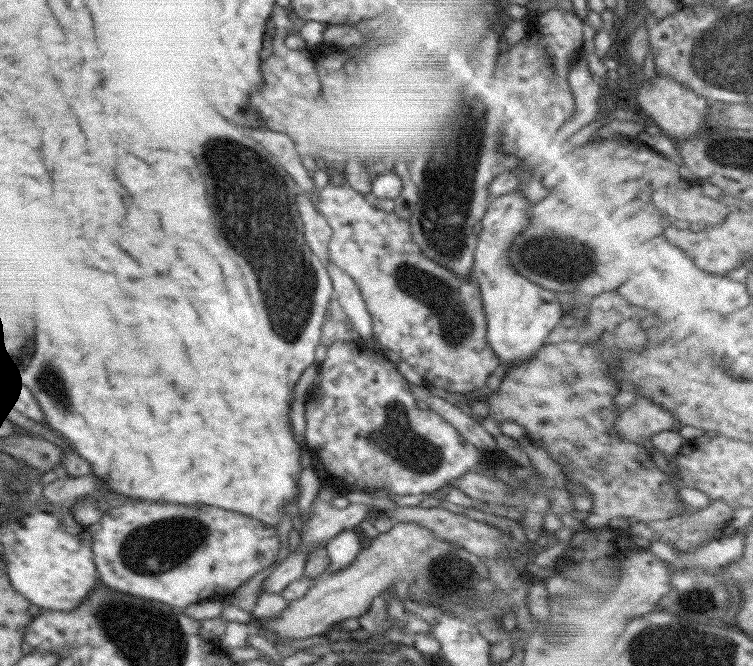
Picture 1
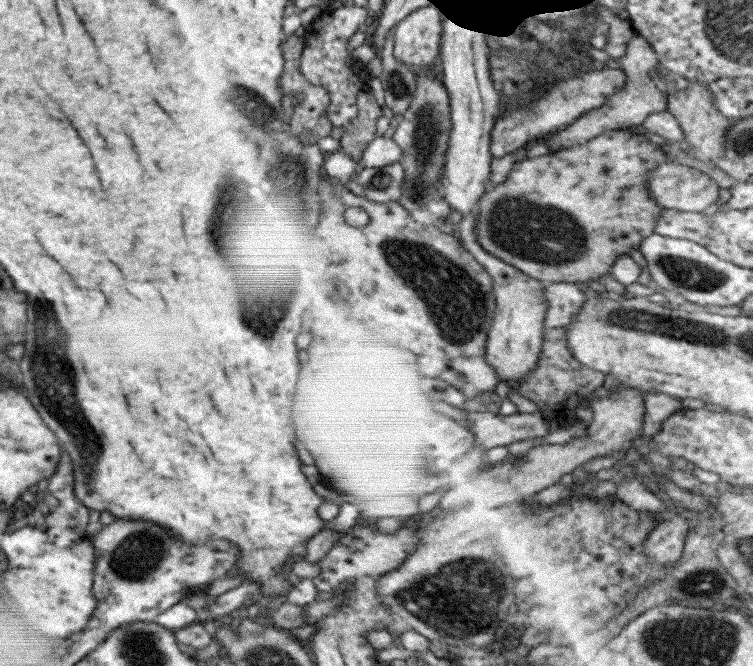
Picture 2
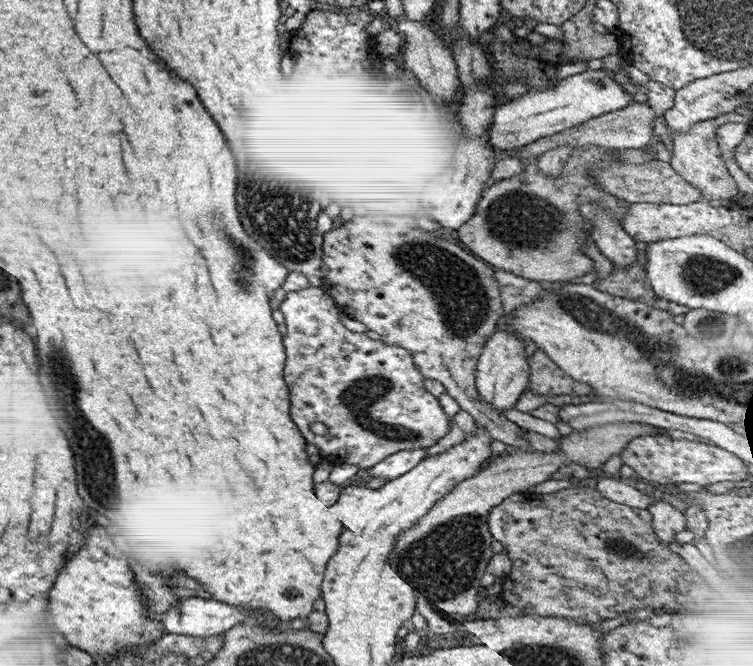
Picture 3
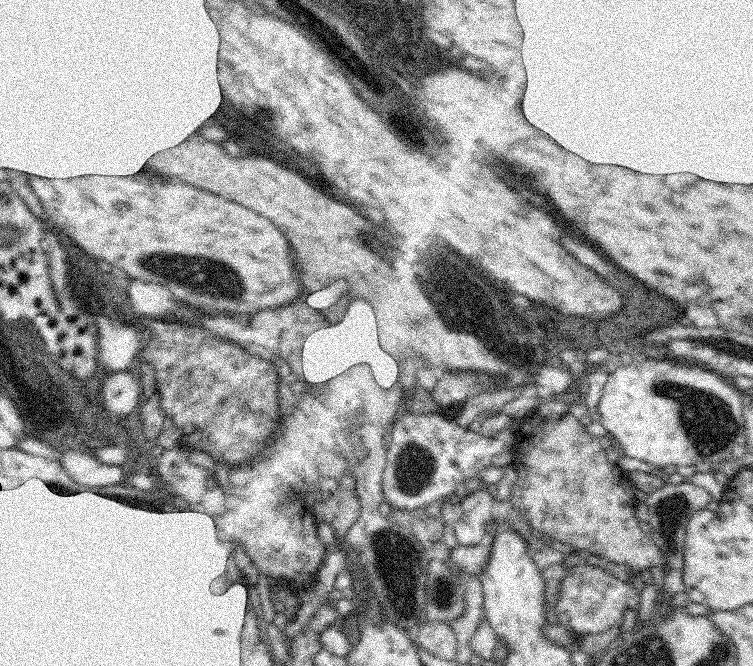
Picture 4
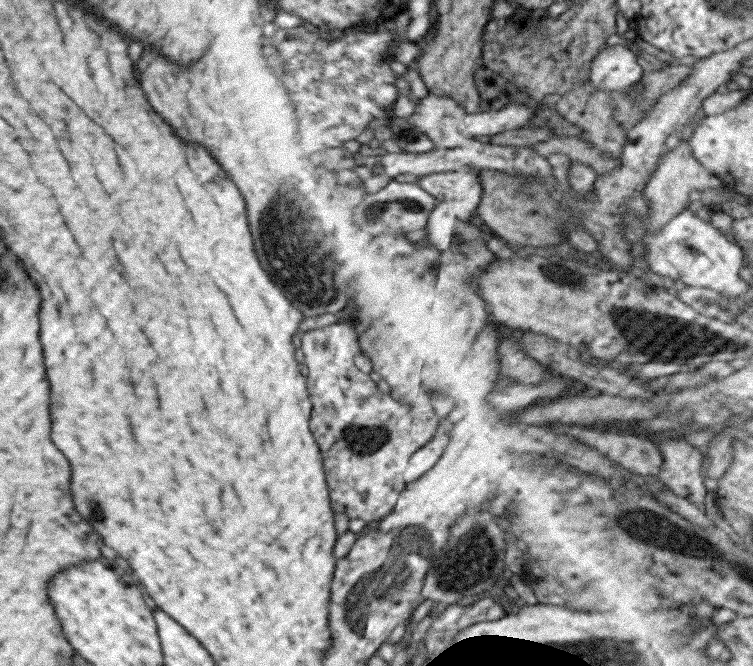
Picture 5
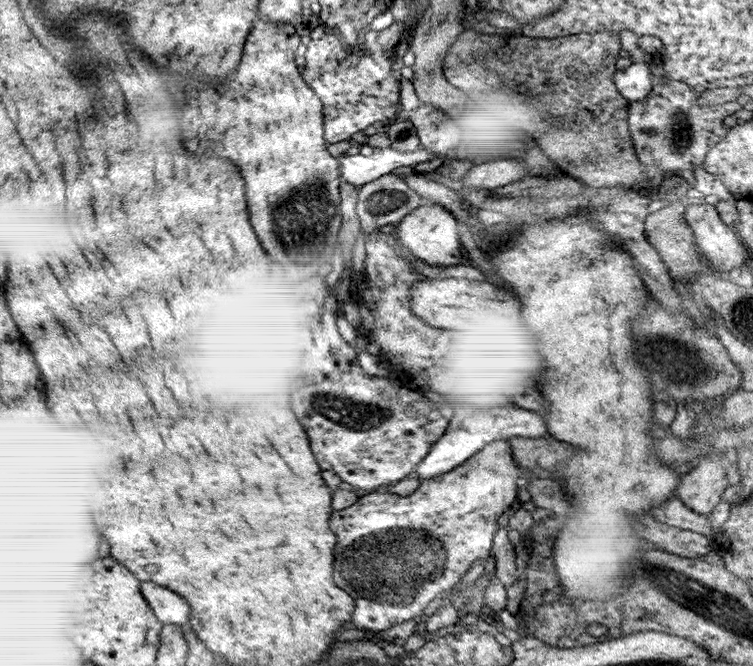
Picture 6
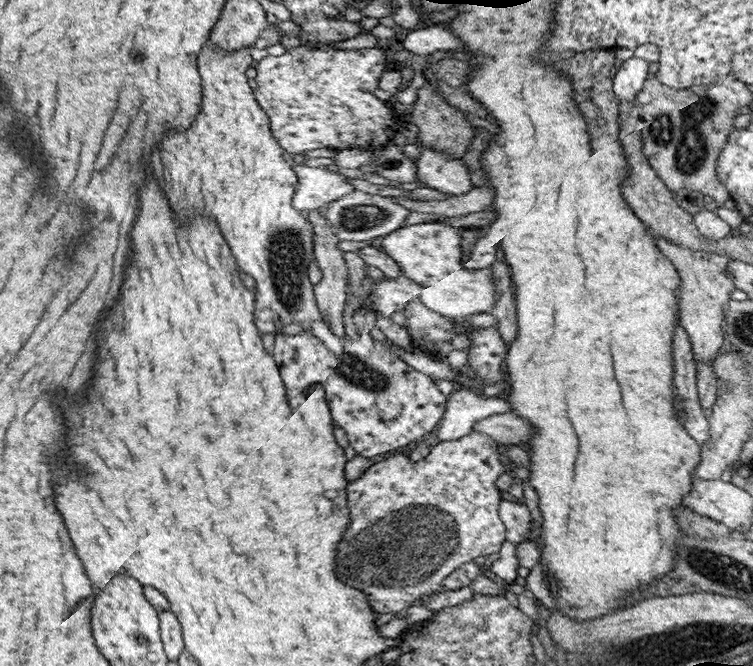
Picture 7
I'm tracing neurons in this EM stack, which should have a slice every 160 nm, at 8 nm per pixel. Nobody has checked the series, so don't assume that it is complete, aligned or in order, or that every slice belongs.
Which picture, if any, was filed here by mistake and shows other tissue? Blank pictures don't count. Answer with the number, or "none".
4

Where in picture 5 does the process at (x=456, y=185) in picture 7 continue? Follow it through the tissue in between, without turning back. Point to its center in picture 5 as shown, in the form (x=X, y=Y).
(x=441, y=118)

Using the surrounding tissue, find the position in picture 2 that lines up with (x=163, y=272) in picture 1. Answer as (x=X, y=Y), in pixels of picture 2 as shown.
(x=146, y=277)

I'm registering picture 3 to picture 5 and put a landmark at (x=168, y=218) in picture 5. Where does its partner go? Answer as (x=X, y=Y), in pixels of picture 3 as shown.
(x=142, y=186)

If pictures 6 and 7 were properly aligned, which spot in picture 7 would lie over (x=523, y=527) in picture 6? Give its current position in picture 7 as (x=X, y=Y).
(x=531, y=497)

